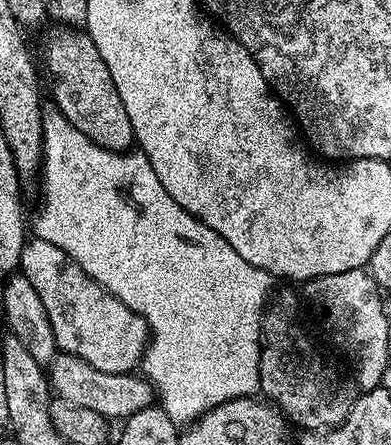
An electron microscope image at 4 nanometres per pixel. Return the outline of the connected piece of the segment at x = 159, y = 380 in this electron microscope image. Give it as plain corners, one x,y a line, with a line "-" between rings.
56,109
46,110
43,121
43,153
41,154
41,170
39,172
39,184
41,183
41,208
37,211
37,216
32,216
31,231
34,236
43,241
51,241
58,249
63,249
67,257
71,257
87,273
87,277
94,279
103,289
110,291
123,305
127,305
135,313
139,313
145,319
145,324
149,326
149,345
145,348
145,356
141,358
139,371
144,378
153,385
159,406
171,417
171,421
178,425
188,425
195,419
201,418
206,411
215,409
232,399
247,399
258,394
261,378
259,377
259,365
261,364
261,345
263,336
261,333
261,321
265,313
265,308
270,302
271,294
269,290
275,284
274,276
268,275
263,269
243,261
203,221
199,221
187,209
183,209
173,198
167,189
163,189
163,181
155,177
155,169
151,169
151,161
140,149
130,149
128,151
112,151
103,149
99,145
92,143
87,137
79,133

